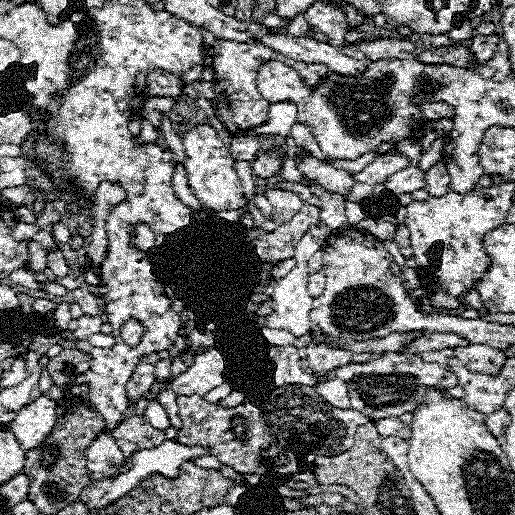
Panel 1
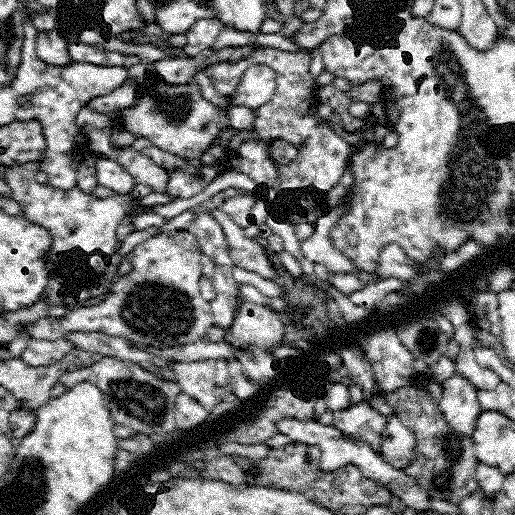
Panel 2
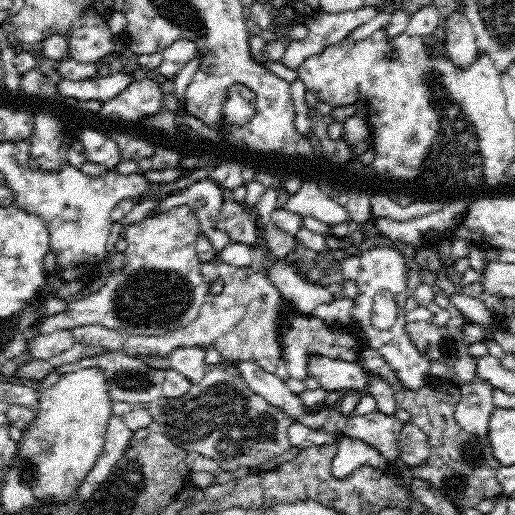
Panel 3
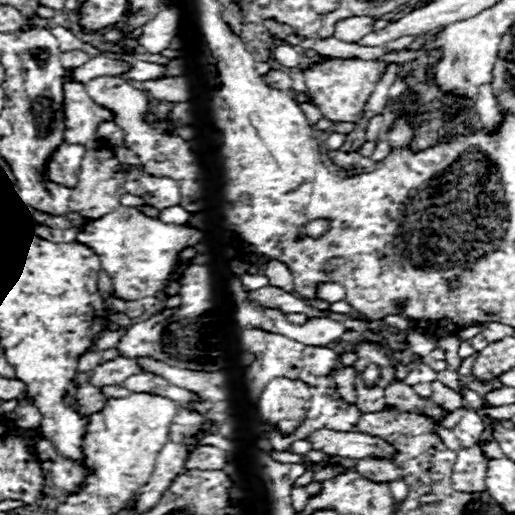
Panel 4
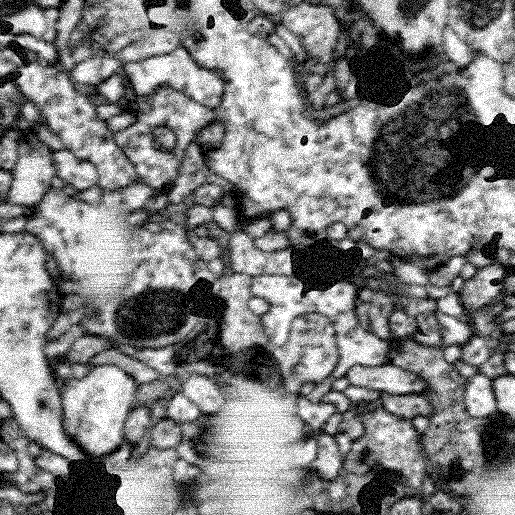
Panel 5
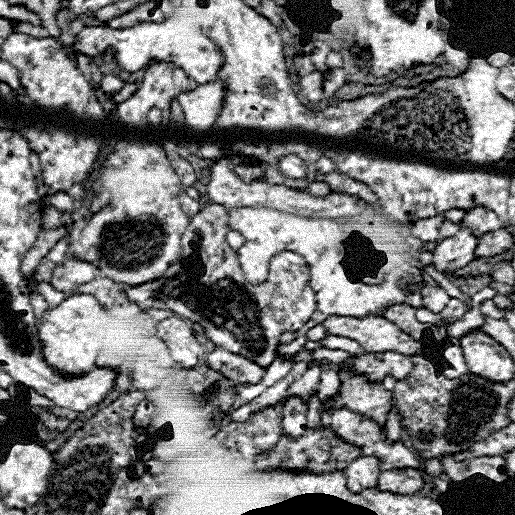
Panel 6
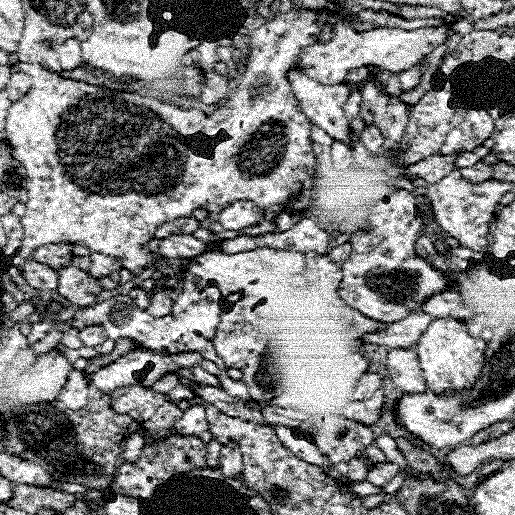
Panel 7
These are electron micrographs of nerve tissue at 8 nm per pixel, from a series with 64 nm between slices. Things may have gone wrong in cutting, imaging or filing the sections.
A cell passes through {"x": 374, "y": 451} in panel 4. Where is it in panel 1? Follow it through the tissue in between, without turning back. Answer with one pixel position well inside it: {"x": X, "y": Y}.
{"x": 208, "y": 370}

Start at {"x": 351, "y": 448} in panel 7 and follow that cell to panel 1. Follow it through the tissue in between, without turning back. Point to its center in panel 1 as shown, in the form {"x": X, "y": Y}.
{"x": 266, "y": 437}

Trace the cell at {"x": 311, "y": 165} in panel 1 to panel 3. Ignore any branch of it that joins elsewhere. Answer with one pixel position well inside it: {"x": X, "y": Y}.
{"x": 165, "y": 158}

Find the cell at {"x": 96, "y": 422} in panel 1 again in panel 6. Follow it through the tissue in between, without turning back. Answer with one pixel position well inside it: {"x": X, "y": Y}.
{"x": 444, "y": 416}

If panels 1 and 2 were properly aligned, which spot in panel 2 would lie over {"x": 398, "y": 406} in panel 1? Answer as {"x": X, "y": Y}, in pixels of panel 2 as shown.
{"x": 124, "y": 416}

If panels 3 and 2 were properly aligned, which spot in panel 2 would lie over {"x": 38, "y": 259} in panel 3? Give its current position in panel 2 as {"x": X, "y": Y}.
{"x": 45, "y": 264}

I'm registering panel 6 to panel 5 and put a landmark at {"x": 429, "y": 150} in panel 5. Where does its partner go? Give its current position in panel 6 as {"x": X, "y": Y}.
{"x": 416, "y": 140}

